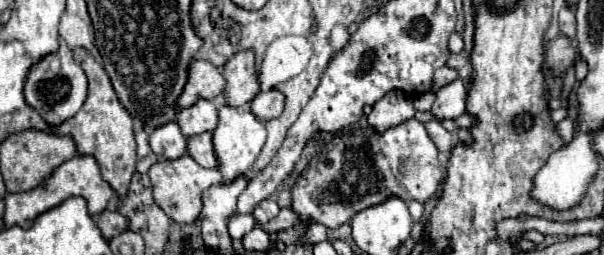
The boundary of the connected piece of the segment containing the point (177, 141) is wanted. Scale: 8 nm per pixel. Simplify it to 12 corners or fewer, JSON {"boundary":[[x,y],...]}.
{"boundary":[[175,121],[155,129],[149,143],[157,157],[179,159],[187,137]]}

